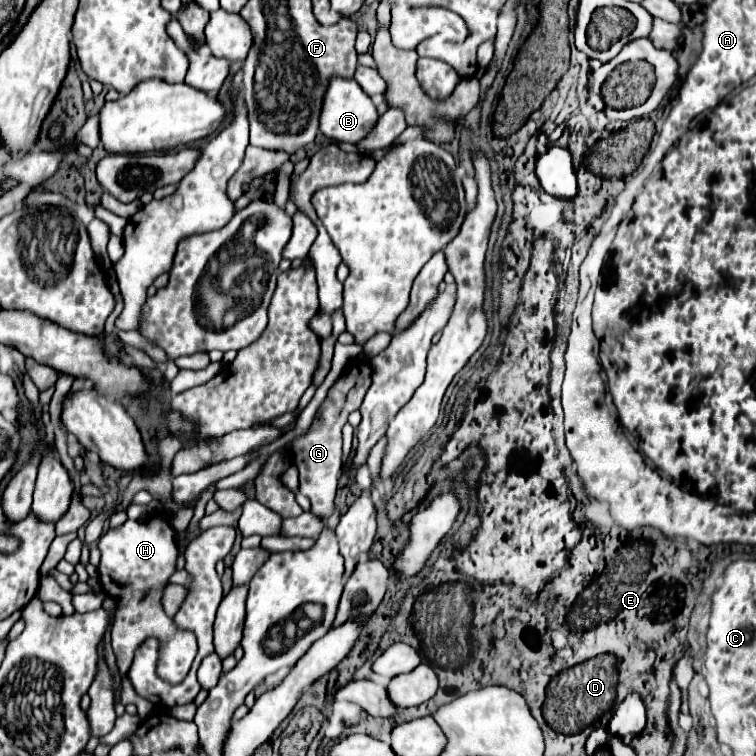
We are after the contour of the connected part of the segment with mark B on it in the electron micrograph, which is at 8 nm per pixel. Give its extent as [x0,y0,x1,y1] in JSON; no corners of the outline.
[320,78,378,144]

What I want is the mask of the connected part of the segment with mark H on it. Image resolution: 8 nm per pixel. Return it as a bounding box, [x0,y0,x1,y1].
[98,514,198,684]

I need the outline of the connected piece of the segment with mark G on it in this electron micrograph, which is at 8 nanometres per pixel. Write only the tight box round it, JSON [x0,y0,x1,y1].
[290,360,370,516]

